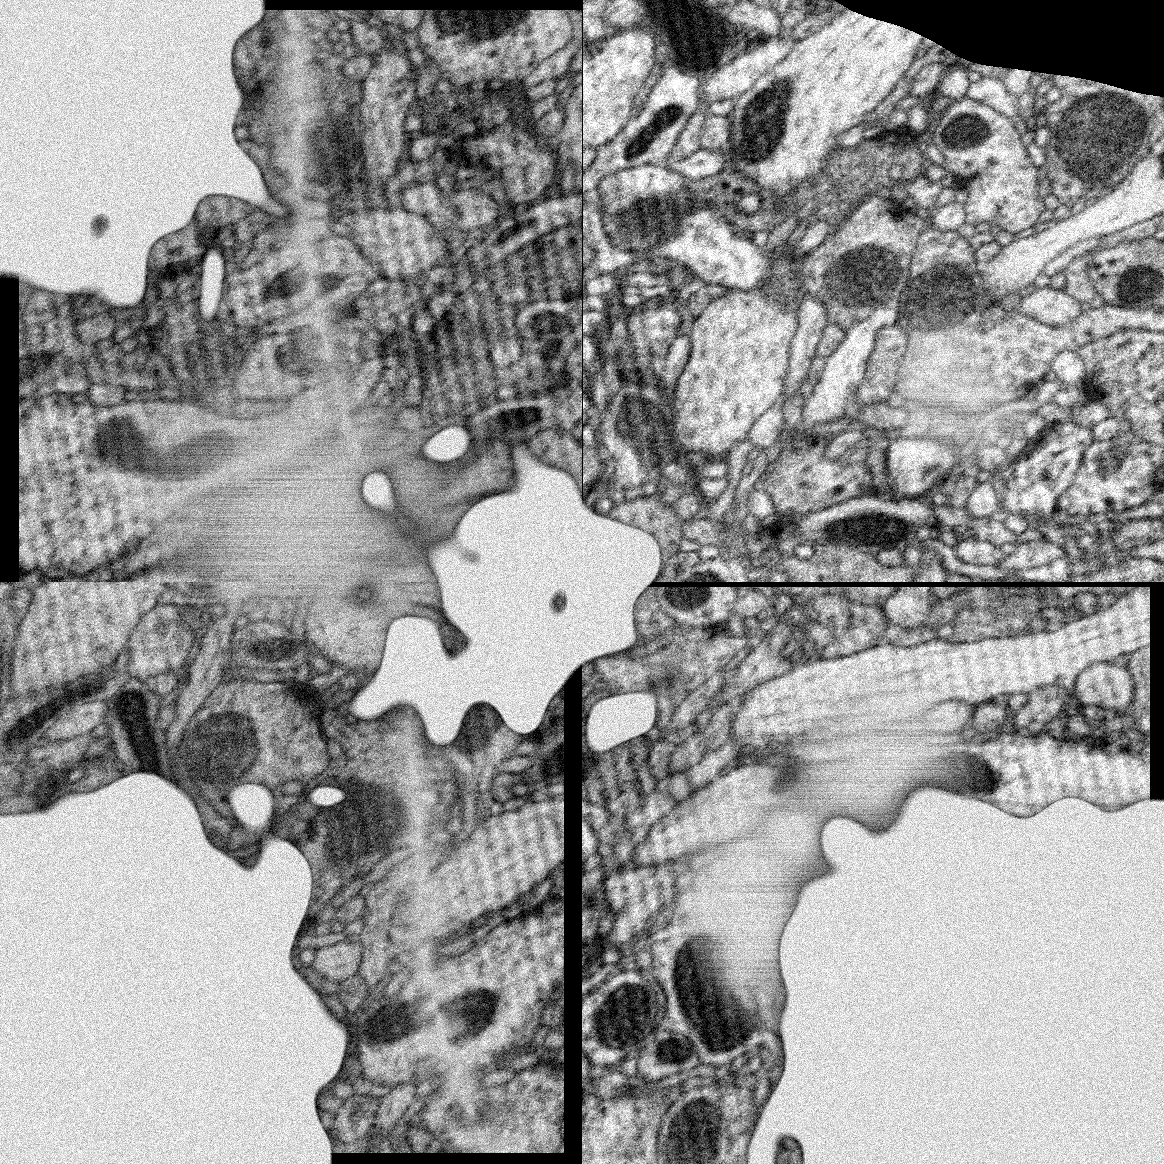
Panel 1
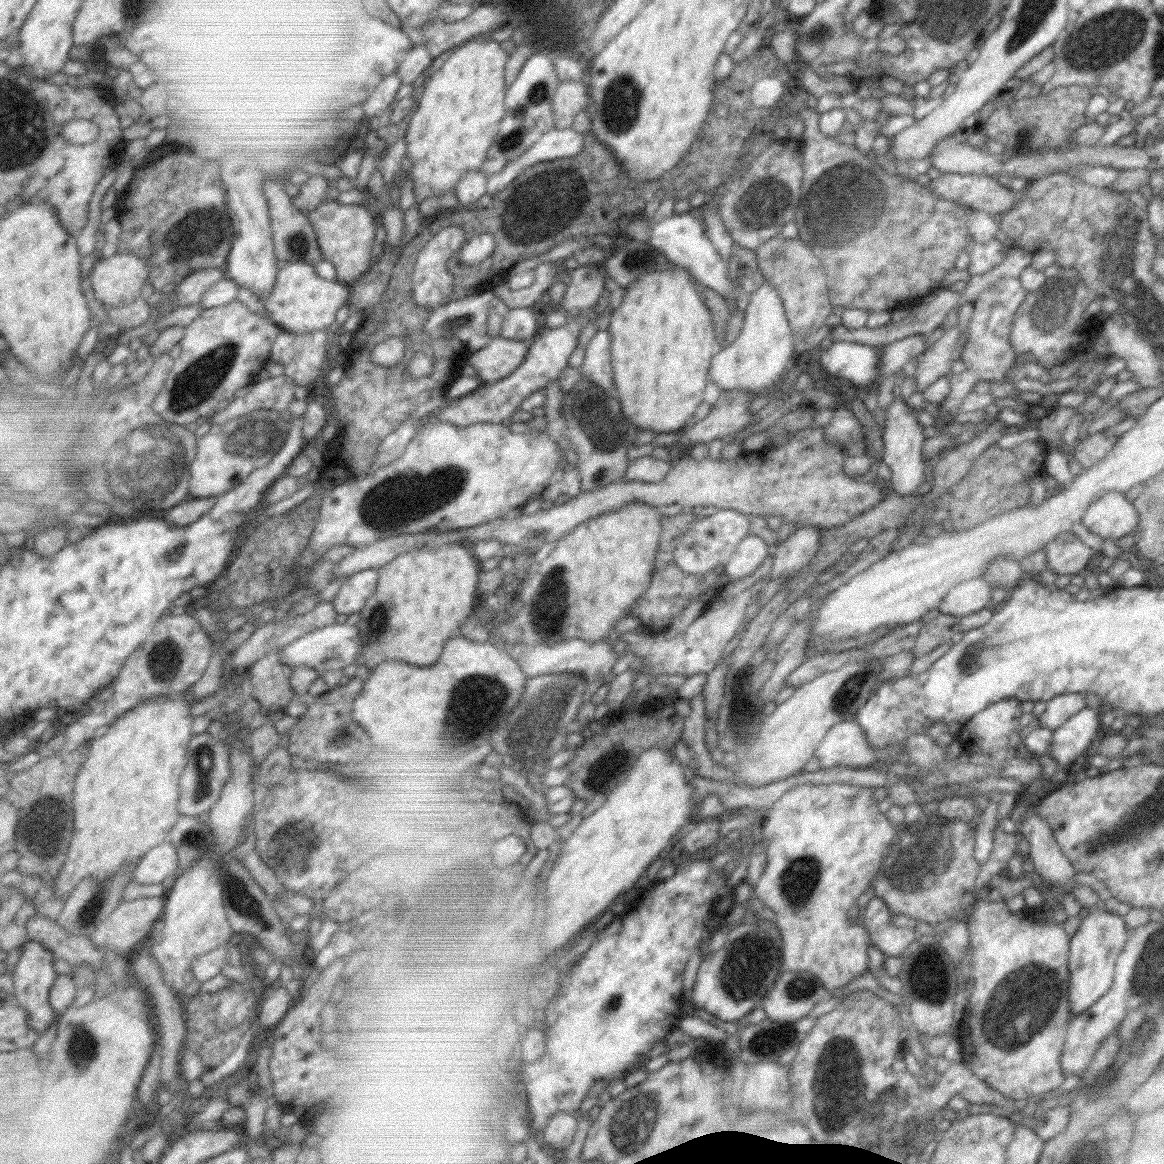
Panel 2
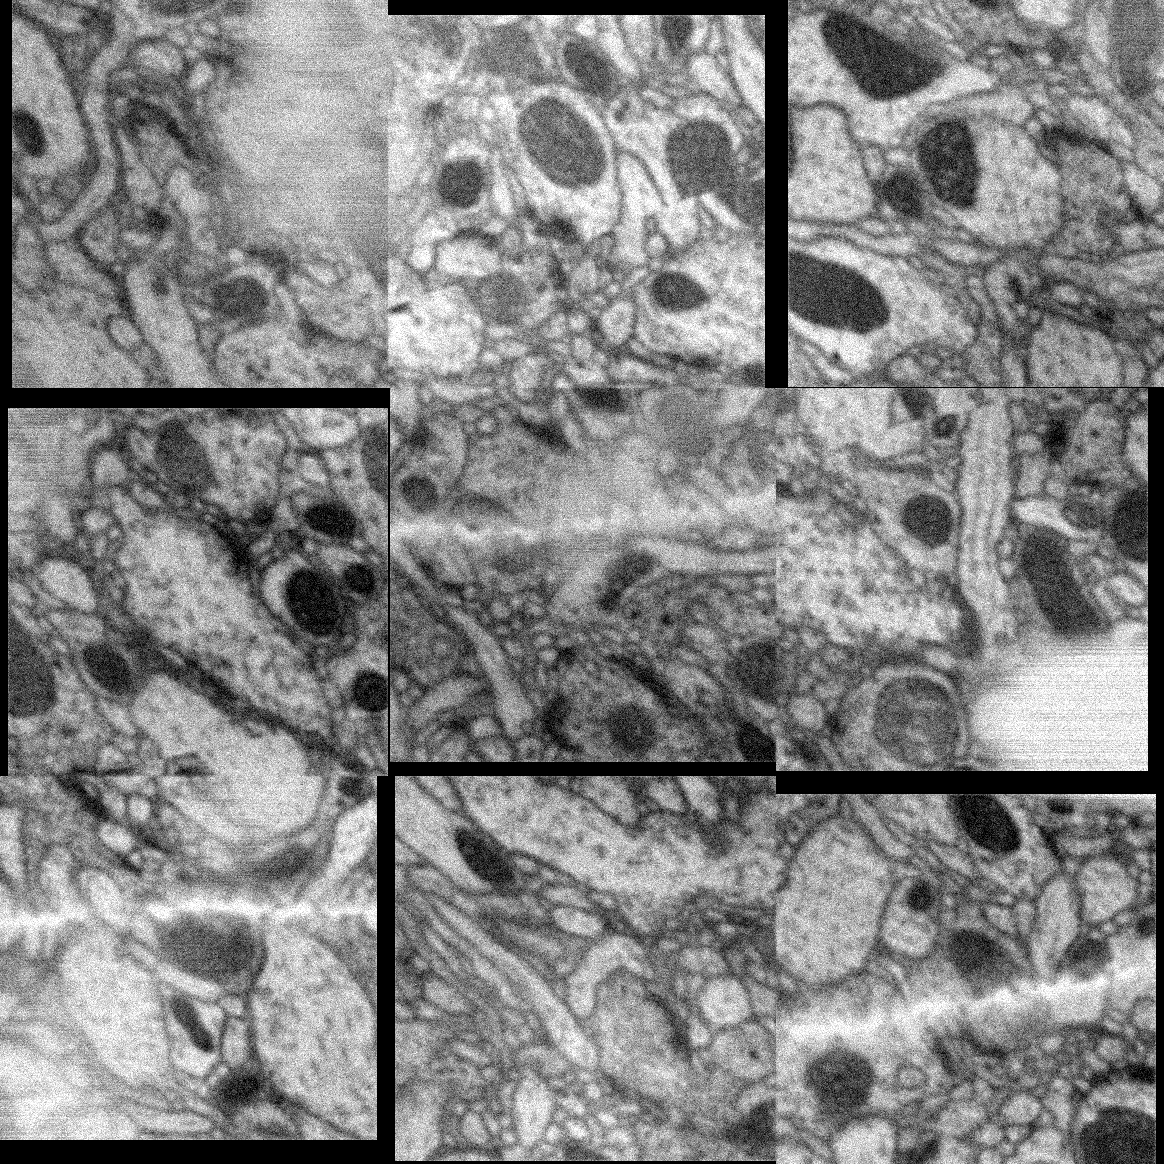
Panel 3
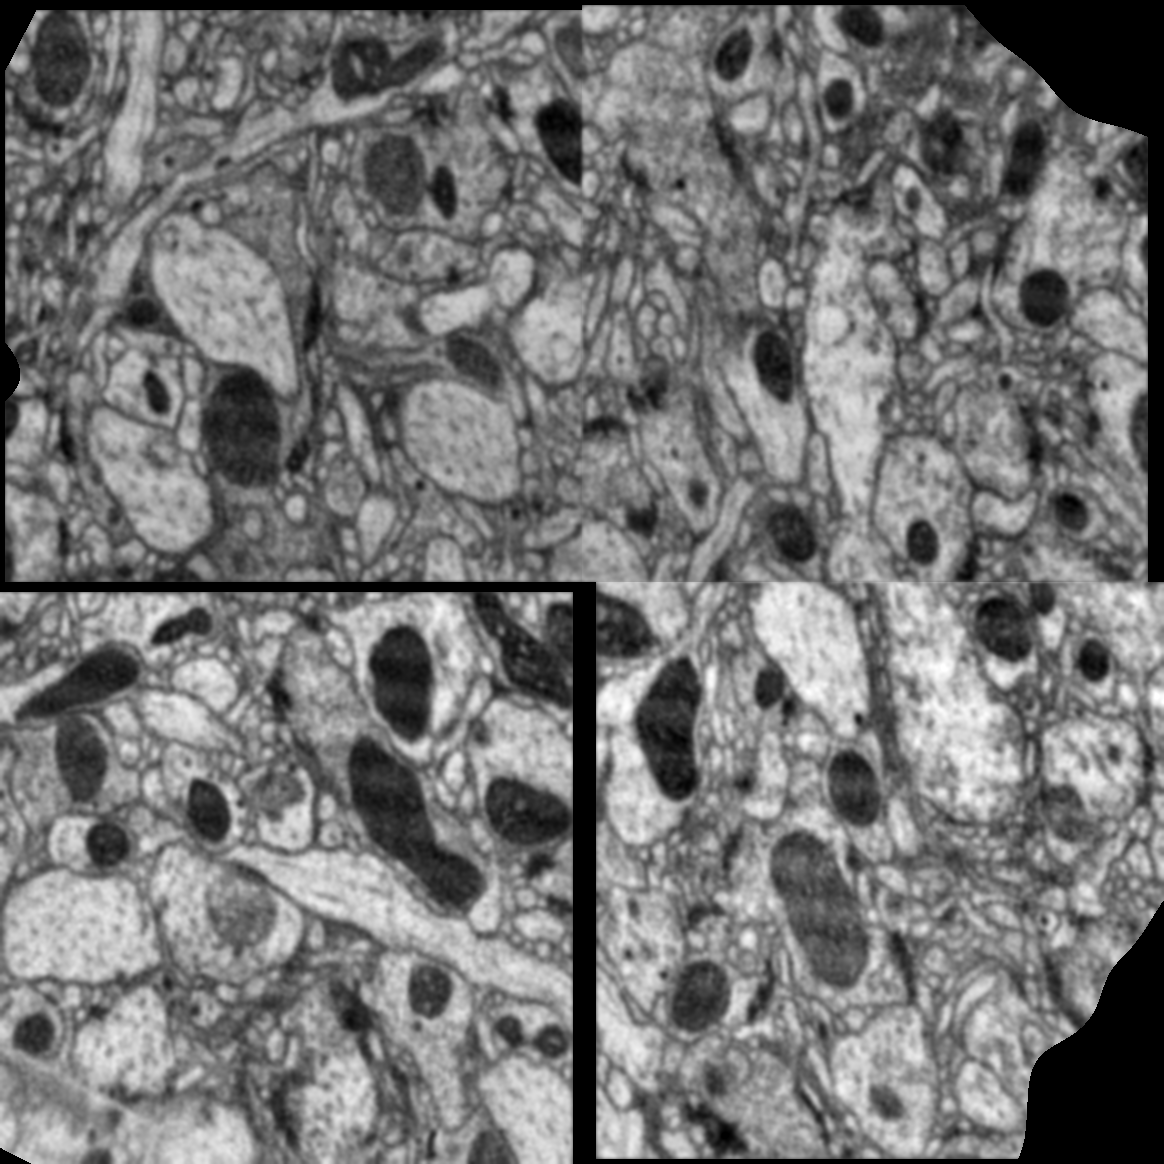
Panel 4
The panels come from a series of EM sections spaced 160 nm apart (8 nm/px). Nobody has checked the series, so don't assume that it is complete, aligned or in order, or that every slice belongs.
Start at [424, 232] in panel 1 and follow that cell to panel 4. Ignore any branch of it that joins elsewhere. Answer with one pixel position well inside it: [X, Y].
[208, 677]

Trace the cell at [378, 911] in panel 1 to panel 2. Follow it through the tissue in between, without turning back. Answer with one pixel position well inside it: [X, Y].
[509, 1035]

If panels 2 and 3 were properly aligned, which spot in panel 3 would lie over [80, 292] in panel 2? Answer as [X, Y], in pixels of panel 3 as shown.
[876, 923]

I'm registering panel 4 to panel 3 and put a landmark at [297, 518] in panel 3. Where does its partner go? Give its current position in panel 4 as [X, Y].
[1074, 685]

